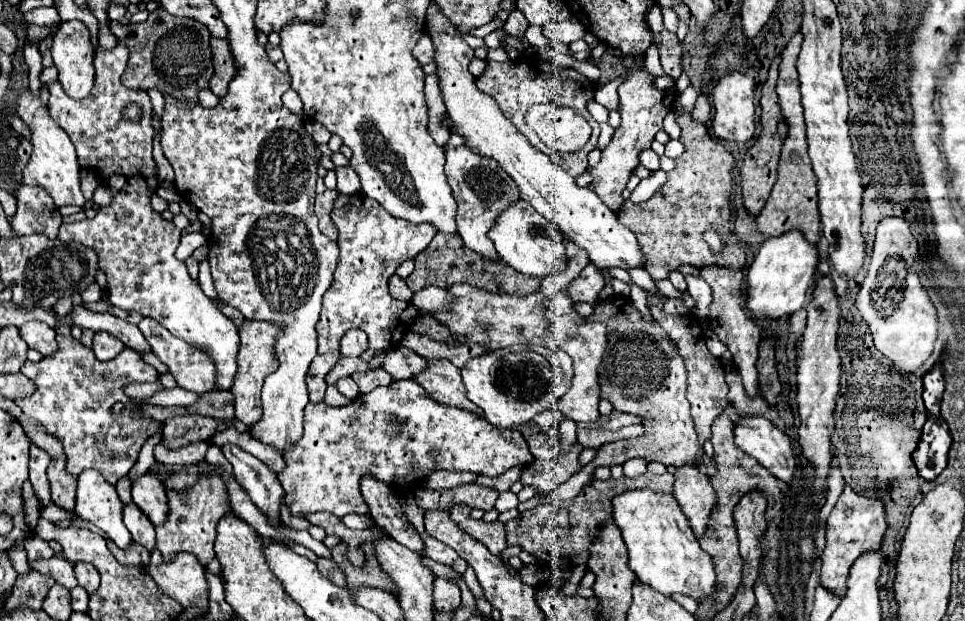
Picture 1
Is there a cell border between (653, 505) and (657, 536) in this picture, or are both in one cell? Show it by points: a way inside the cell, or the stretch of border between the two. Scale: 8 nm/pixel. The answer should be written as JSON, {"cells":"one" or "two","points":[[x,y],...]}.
{"cells":"one","points":[[653,521]]}

